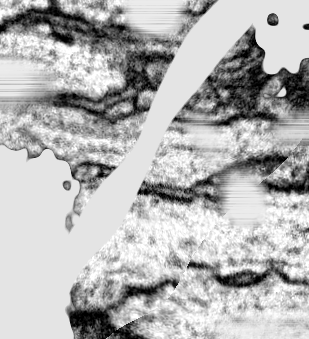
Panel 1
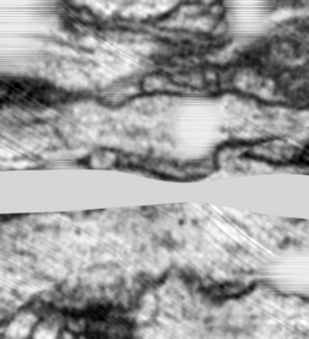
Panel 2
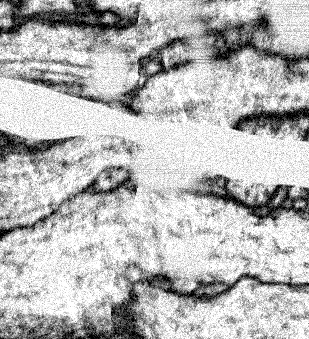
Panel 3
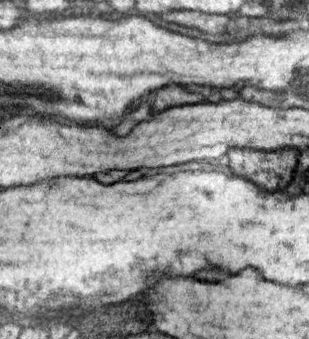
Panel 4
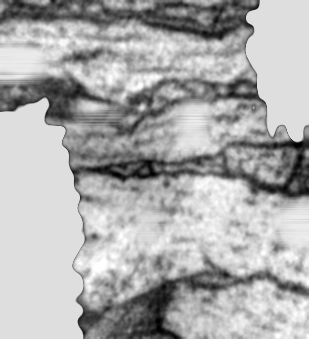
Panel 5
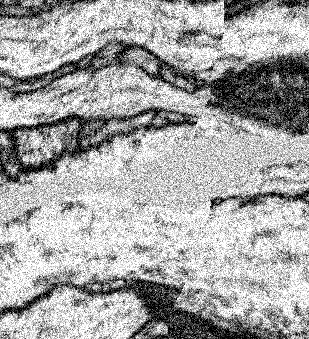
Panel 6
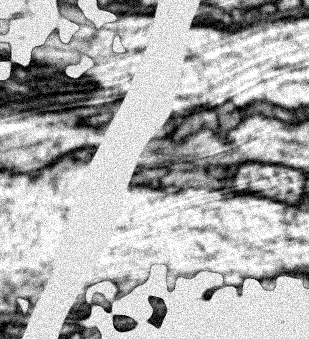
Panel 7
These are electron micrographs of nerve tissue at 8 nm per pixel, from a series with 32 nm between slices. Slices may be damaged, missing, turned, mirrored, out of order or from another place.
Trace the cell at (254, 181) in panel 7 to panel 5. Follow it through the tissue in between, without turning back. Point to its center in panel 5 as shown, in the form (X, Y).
(273, 167)

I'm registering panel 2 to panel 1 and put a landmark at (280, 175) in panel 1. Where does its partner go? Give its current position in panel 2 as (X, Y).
(277, 150)

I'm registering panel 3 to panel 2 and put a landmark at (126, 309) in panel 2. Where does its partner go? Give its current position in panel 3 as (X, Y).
(117, 301)

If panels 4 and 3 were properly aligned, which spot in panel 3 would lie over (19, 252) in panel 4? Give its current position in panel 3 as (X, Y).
(12, 284)

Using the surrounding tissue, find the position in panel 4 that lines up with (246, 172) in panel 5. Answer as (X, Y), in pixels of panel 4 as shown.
(247, 174)

